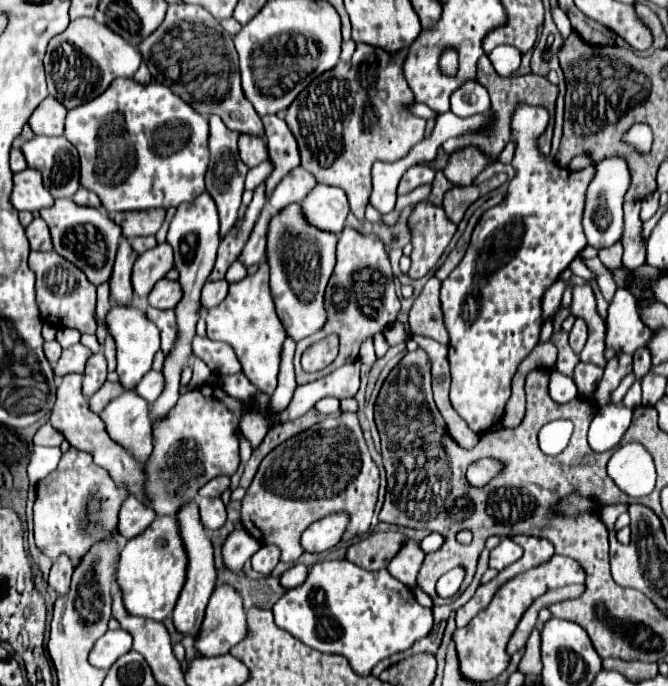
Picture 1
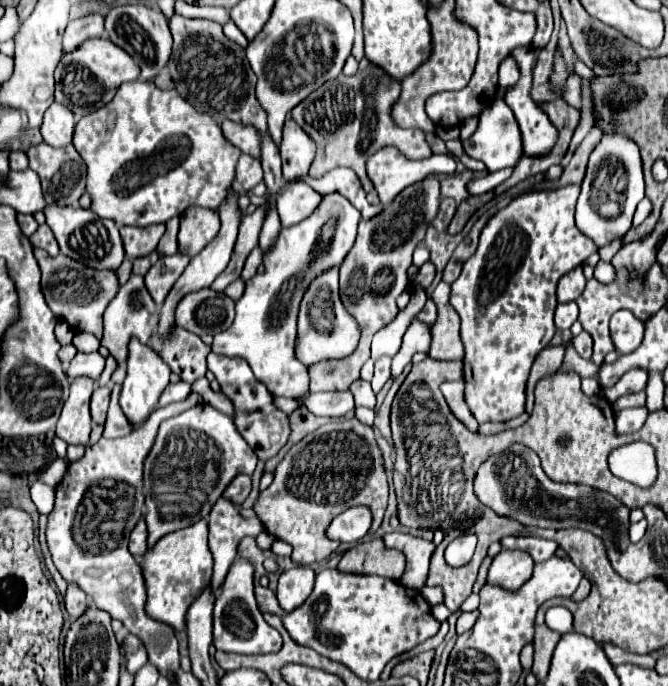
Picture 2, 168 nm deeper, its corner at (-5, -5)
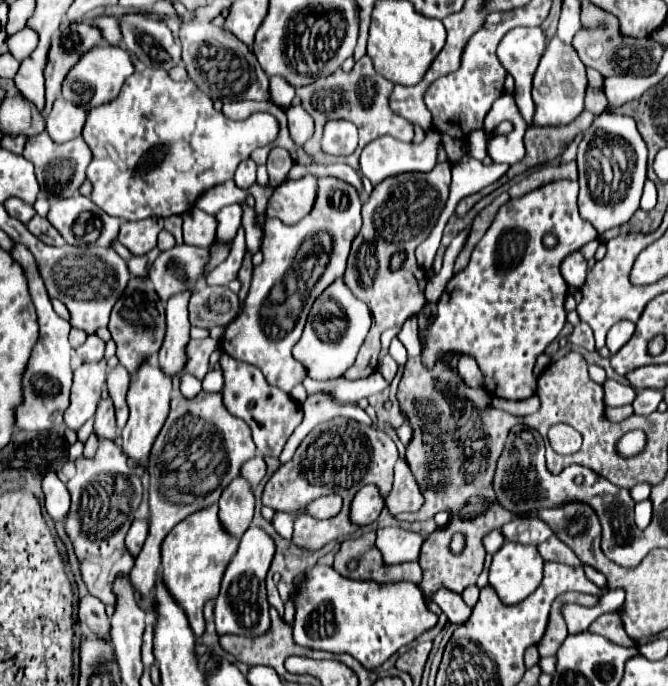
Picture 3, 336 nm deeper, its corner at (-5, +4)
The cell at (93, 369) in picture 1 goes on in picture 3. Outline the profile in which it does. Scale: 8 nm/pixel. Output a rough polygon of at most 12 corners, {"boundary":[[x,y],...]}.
{"boundary":[[110,399],[96,411],[94,433],[98,439],[116,441],[116,417]]}

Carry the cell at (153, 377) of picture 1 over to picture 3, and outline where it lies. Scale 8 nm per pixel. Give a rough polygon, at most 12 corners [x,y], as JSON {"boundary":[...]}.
{"boundary":[[190,373],[180,379],[184,397],[196,397],[202,391],[202,381]]}

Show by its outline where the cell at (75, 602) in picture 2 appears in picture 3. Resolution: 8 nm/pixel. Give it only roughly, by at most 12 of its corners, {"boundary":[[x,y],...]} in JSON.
{"boundary":[[80,599],[78,615],[94,637],[110,641],[110,619],[100,599]]}

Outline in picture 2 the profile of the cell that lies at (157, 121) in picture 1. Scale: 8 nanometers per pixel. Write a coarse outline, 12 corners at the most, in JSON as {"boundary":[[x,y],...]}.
{"boundary":[[150,80],[80,118],[92,212],[216,210],[240,156]]}

